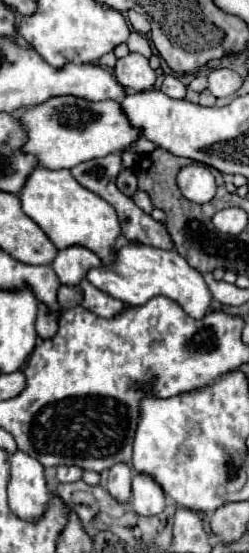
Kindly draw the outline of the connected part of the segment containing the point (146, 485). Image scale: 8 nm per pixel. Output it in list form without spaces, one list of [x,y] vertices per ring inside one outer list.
[[[138,473],[132,479],[130,505],[136,513],[150,517],[150,515],[162,513],[162,509],[166,507],[166,497],[164,497],[164,491],[160,489],[160,485],[156,485],[152,477]]]

